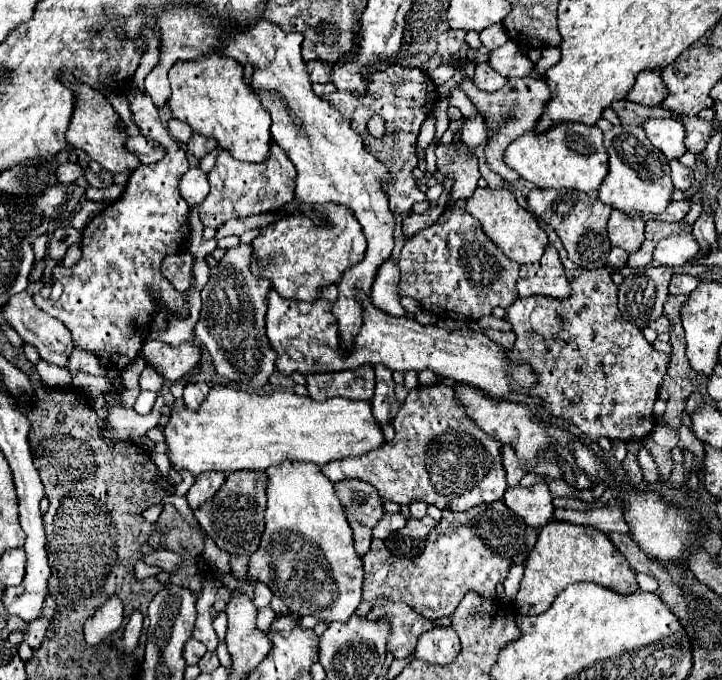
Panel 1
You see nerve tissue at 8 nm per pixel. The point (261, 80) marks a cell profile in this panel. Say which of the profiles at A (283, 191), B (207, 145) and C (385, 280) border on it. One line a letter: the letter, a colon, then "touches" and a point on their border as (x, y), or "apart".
A: touches (290, 161)
B: apart
C: touches (375, 275)

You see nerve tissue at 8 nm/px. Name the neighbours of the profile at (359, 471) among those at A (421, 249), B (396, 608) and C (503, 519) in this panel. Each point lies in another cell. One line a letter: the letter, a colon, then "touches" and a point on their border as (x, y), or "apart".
A: apart
B: apart
C: touches (472, 506)

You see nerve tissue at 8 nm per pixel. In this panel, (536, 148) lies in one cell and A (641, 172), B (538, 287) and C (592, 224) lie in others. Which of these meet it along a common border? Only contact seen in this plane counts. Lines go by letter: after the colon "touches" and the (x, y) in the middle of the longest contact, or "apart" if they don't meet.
A: touches (606, 153)
B: apart
C: touches (566, 188)

